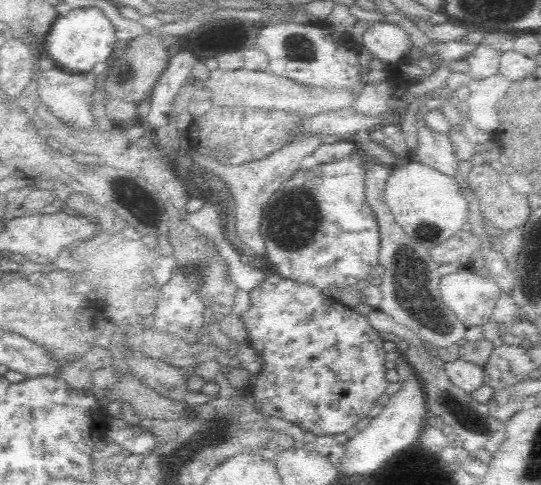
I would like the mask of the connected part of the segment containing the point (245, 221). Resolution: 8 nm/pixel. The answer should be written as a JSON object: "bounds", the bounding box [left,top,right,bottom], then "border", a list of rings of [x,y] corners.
{"bounds":[195,134,324,260],"border":[[[306,134],[294,139],[291,145],[284,146],[280,151],[272,153],[266,159],[254,161],[254,163],[246,165],[236,165],[236,167],[224,167],[223,165],[218,165],[212,159],[195,159],[198,166],[203,167],[209,172],[213,172],[227,183],[227,187],[230,189],[235,200],[238,237],[250,249],[253,257],[262,260],[265,254],[265,242],[261,235],[261,218],[268,199],[278,191],[280,185],[286,179],[290,179],[294,173],[311,162],[314,152],[322,144],[324,144],[322,136],[318,134]]]}

